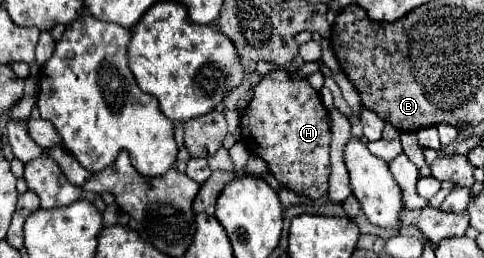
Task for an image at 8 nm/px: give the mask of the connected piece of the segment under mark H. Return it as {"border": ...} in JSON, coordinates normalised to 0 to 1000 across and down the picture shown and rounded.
{"border":[[[562,271],[529,333],[525,380],[496,457],[500,558],[521,605],[537,605],[558,674],[599,736],[645,775],[678,744],[682,690],[682,457],[661,364],[632,302],[599,310],[595,279]]]}

